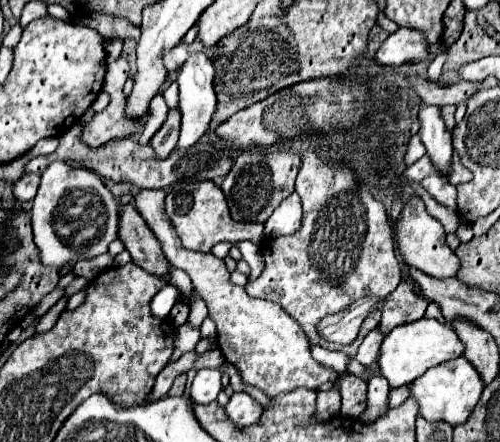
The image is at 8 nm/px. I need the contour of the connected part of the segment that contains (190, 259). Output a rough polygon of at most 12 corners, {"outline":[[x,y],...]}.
{"outline":[[165,191],[135,207],[183,269],[243,383],[275,397],[337,373],[277,303],[229,281],[211,253],[183,249]]}

